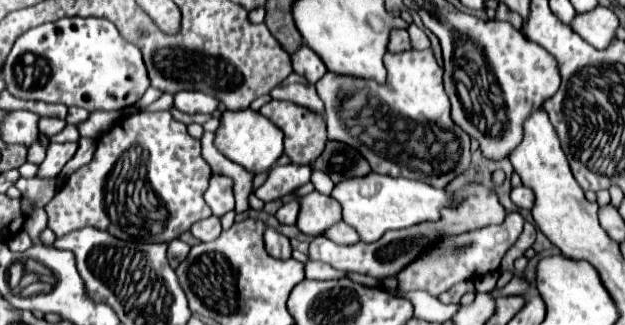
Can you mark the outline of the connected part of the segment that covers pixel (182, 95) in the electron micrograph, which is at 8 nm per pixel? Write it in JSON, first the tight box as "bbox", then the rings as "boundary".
{"bbox":[173,92,219,114],"boundary":[[[177,92],[173,94],[173,102],[175,108],[187,114],[211,114],[217,110],[219,100],[211,98],[209,94],[203,92]]]}

